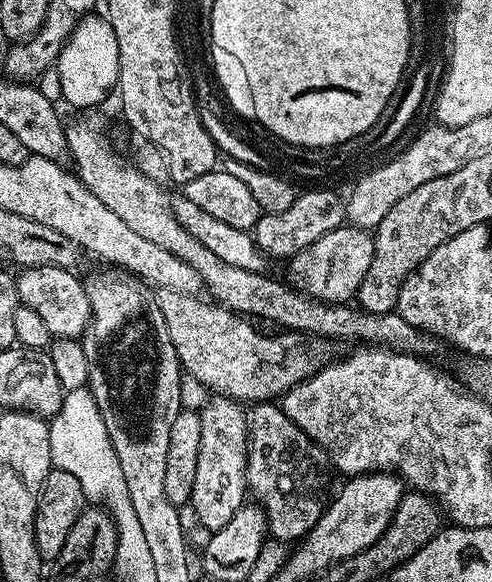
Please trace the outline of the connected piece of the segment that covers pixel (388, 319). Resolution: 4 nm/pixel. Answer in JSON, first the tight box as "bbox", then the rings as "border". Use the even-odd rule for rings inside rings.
{"bbox":[66,113,437,356],"border":[[[99,113],[76,114],[79,116],[72,123],[66,124],[69,159],[71,163],[75,162],[75,174],[107,208],[113,209],[113,213],[125,221],[125,225],[129,225],[129,229],[155,242],[160,249],[181,257],[185,265],[193,265],[205,291],[207,287],[206,294],[220,307],[244,317],[268,319],[269,322],[276,323],[279,326],[276,328],[279,329],[304,331],[306,335],[322,335],[333,341],[361,339],[360,342],[386,346],[408,355],[430,356],[430,351],[437,346],[435,336],[428,335],[420,327],[409,325],[409,321],[405,321],[405,317],[395,311],[378,315],[347,303],[322,303],[320,299],[313,299],[295,290],[284,280],[283,284],[281,280],[274,279],[271,273],[241,269],[238,265],[228,265],[221,261],[217,253],[212,253],[207,246],[201,245],[201,241],[197,241],[197,237],[193,237],[193,233],[181,225],[181,221],[177,221],[172,196],[163,192],[162,185],[157,180],[150,179],[141,168],[134,167],[125,156],[115,152],[110,137],[103,132],[107,127],[106,121],[95,114]]]}

